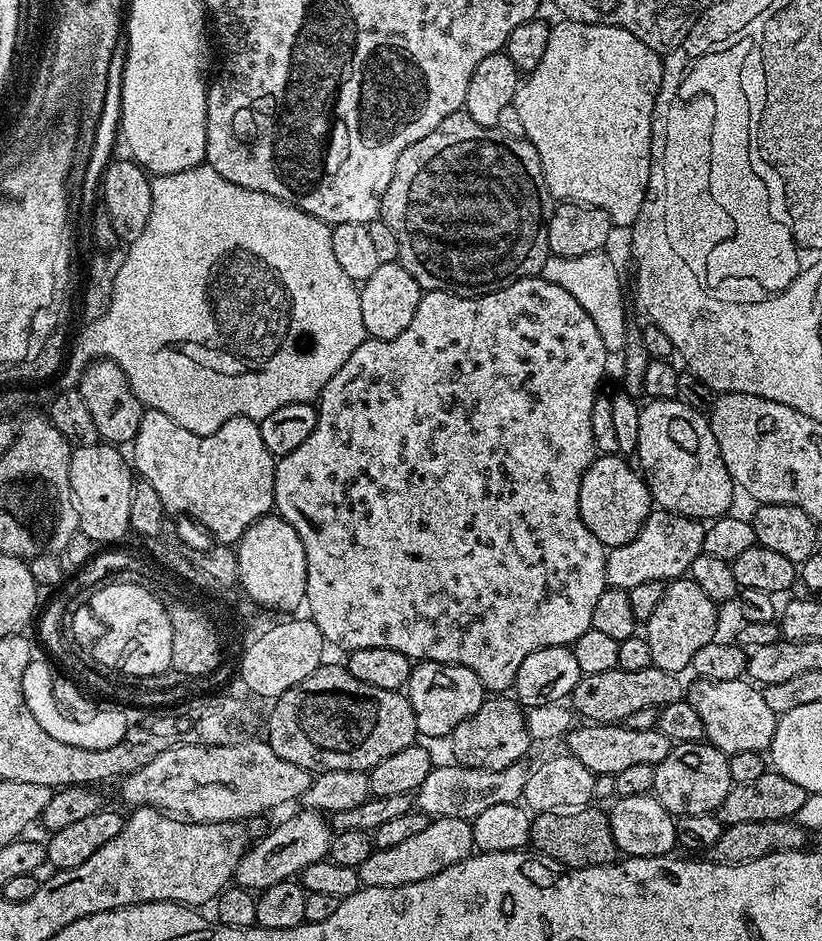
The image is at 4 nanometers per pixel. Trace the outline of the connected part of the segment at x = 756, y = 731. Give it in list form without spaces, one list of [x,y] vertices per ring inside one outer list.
[[[701,678],[693,681],[692,688],[690,684],[687,689],[686,698],[702,717],[707,743],[729,754],[742,750],[763,753],[771,749],[778,714],[766,706],[764,693],[755,683],[744,678],[728,682]]]

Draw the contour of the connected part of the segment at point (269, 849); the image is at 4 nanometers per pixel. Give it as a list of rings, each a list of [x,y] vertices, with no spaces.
[[[299,810],[288,816],[273,832],[268,832],[260,841],[253,843],[236,867],[235,883],[249,890],[263,890],[274,886],[279,880],[299,877],[308,864],[325,859],[330,850],[333,830],[329,817],[315,810]]]

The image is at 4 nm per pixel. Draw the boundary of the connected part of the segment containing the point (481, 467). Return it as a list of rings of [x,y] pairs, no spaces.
[[[543,275],[526,276],[523,280],[516,280],[510,286],[502,290],[494,290],[485,296],[470,296],[467,294],[457,294],[454,292],[429,292],[425,291],[418,302],[418,310],[414,310],[414,319],[410,321],[410,326],[398,334],[398,338],[389,340],[373,340],[366,338],[346,358],[342,370],[326,382],[326,386],[321,390],[318,397],[318,407],[316,410],[316,425],[314,430],[310,430],[310,438],[302,442],[290,454],[279,457],[276,462],[276,473],[274,474],[274,512],[294,530],[298,530],[298,538],[302,538],[302,546],[306,550],[306,601],[307,615],[316,623],[318,630],[322,630],[325,641],[336,648],[344,648],[345,653],[354,650],[366,650],[366,646],[386,646],[386,650],[398,650],[406,654],[409,660],[419,662],[421,660],[433,660],[434,662],[446,662],[447,664],[461,664],[466,666],[466,670],[474,670],[482,682],[485,693],[504,694],[509,691],[516,683],[518,666],[522,666],[526,654],[534,650],[542,650],[550,646],[570,646],[586,630],[592,627],[594,618],[594,605],[597,604],[598,598],[602,598],[605,588],[609,587],[606,578],[606,562],[608,561],[608,552],[594,534],[582,522],[580,513],[580,503],[578,494],[582,490],[582,478],[586,470],[596,459],[596,443],[594,442],[594,430],[590,430],[590,414],[594,414],[594,402],[598,393],[601,391],[600,379],[604,376],[604,367],[610,360],[610,354],[606,346],[602,346],[602,337],[598,335],[598,330],[591,320],[590,314],[578,306],[578,302],[571,294],[566,294],[562,286],[554,286],[554,282],[546,282]]]

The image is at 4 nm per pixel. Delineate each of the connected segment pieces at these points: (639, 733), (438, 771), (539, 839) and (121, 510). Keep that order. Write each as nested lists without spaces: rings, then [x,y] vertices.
[[[591,722],[573,727],[566,737],[567,755],[578,758],[586,770],[595,772],[597,776],[612,775],[614,777],[622,770],[627,770],[629,766],[655,765],[670,754],[673,742],[666,738],[666,734],[660,732],[659,727],[650,730],[630,730],[627,723],[618,724],[594,724]]]
[[[455,762],[447,763],[442,765],[441,768],[440,765],[433,767],[432,772],[426,774],[426,782],[422,782],[422,786],[417,788],[414,793],[415,807],[419,811],[425,812],[429,818],[441,816],[442,818],[462,818],[471,822],[478,814],[482,814],[482,810],[486,810],[490,806],[498,806],[499,804],[517,803],[524,795],[529,769],[523,763],[511,764],[502,770],[463,768],[462,765]]]
[[[589,806],[578,814],[539,814],[532,822],[531,847],[539,855],[557,860],[566,868],[593,868],[599,864],[611,864],[617,859],[618,849],[614,842],[614,834],[610,832],[608,812],[600,806]]]
[[[106,443],[73,447],[70,458],[70,490],[76,504],[80,531],[97,546],[112,546],[130,532],[130,490],[134,468],[119,447]]]

